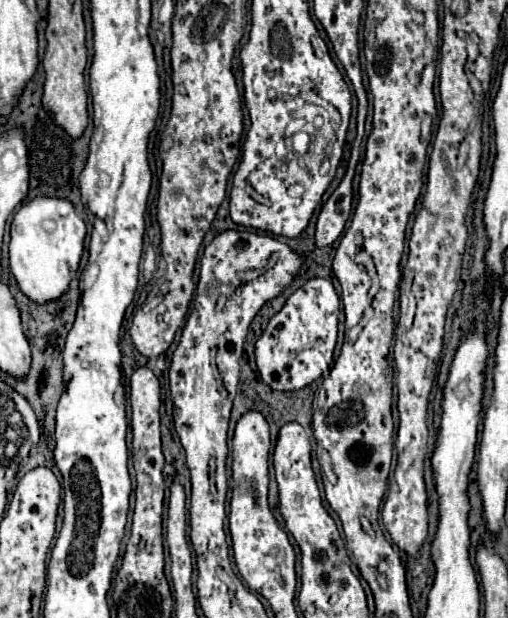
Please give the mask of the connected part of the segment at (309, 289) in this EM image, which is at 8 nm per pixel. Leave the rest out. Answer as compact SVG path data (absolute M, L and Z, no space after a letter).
M312 278L298 288L286 300L284 308L270 318L266 332L256 342L256 364L262 380L274 390L296 390L314 382L316 378L327 377L336 346L338 312L340 298L332 282Z

